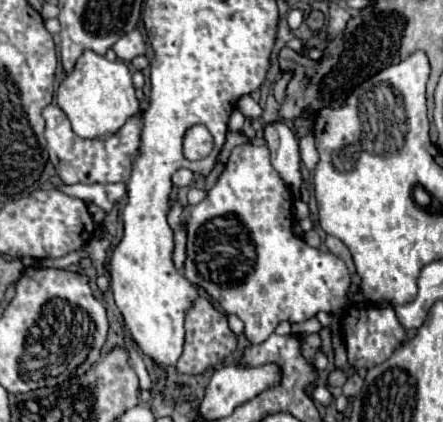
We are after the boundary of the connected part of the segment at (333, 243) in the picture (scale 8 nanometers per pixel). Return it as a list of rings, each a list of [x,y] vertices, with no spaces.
[[[327,236],[325,244],[327,244],[327,248],[329,248],[331,252],[335,252],[339,258],[343,258],[343,262],[347,262],[347,266],[353,264],[353,262],[351,262],[351,252],[349,252],[349,248],[347,248],[339,238],[335,238],[335,236]]]

